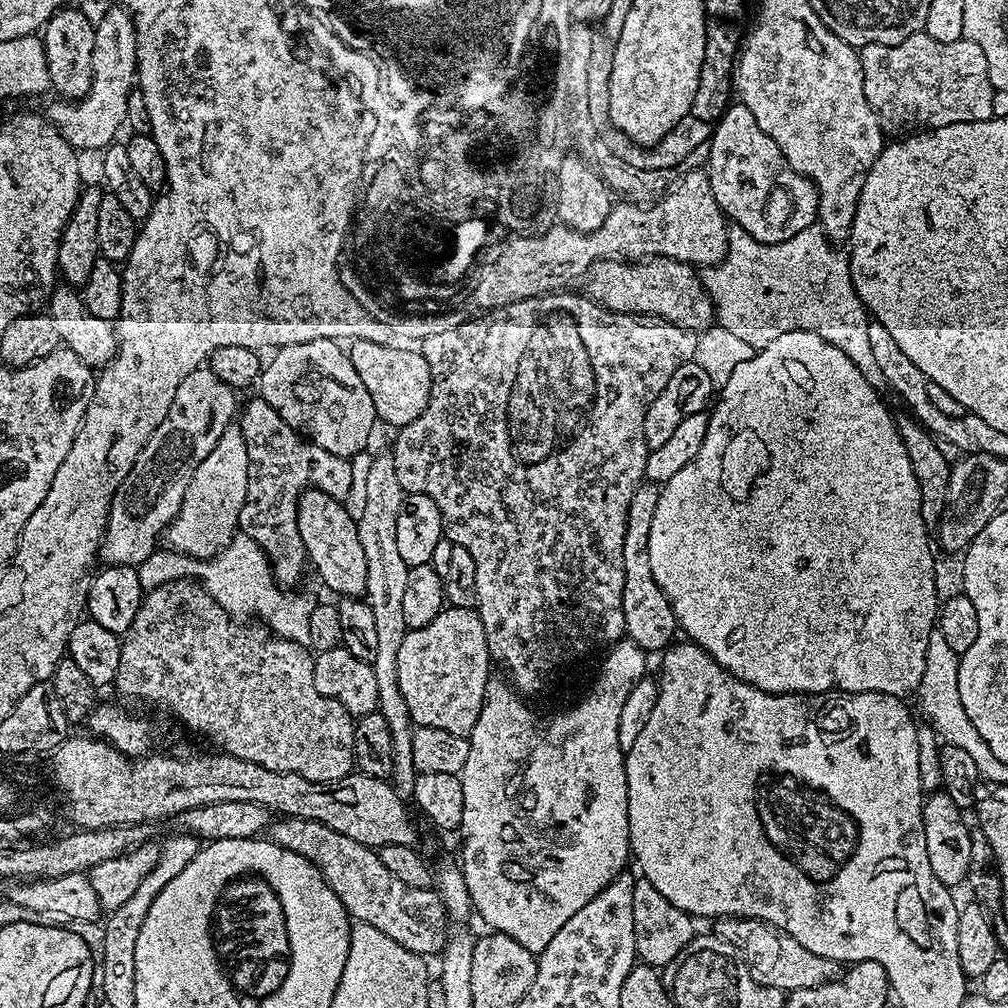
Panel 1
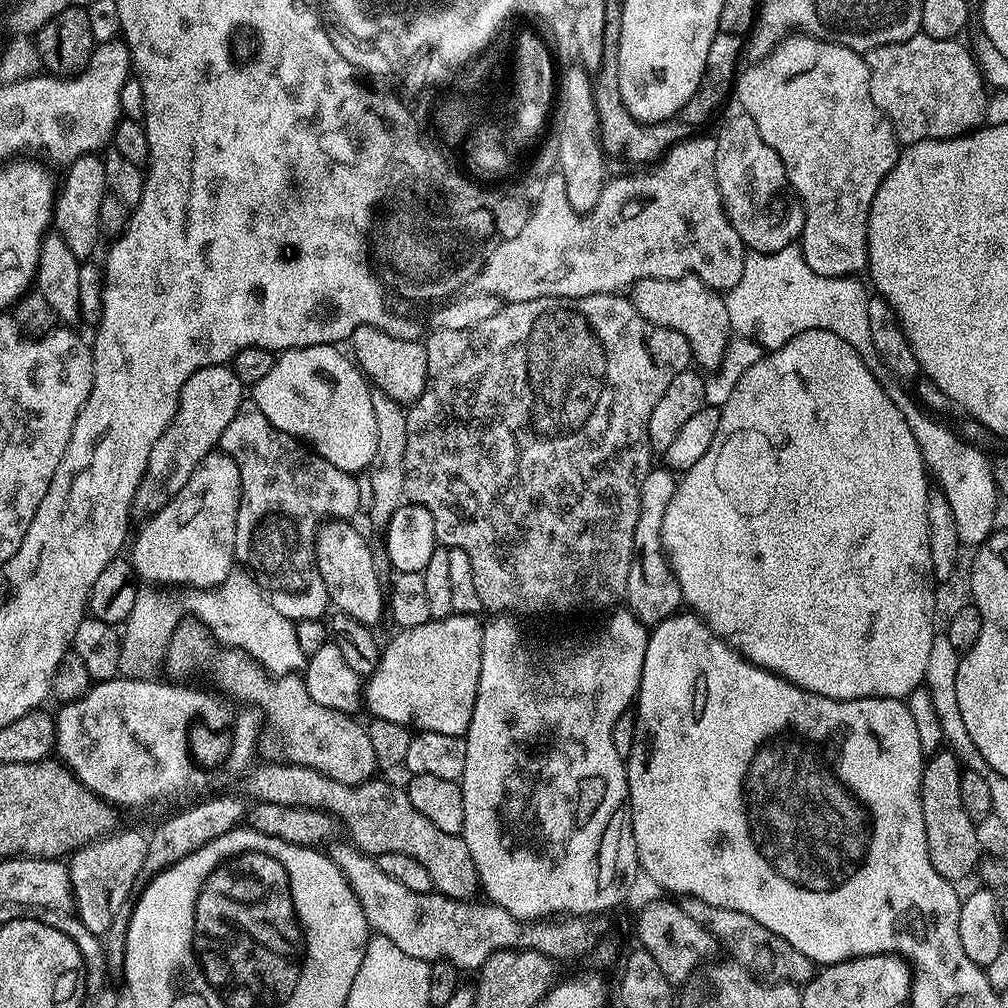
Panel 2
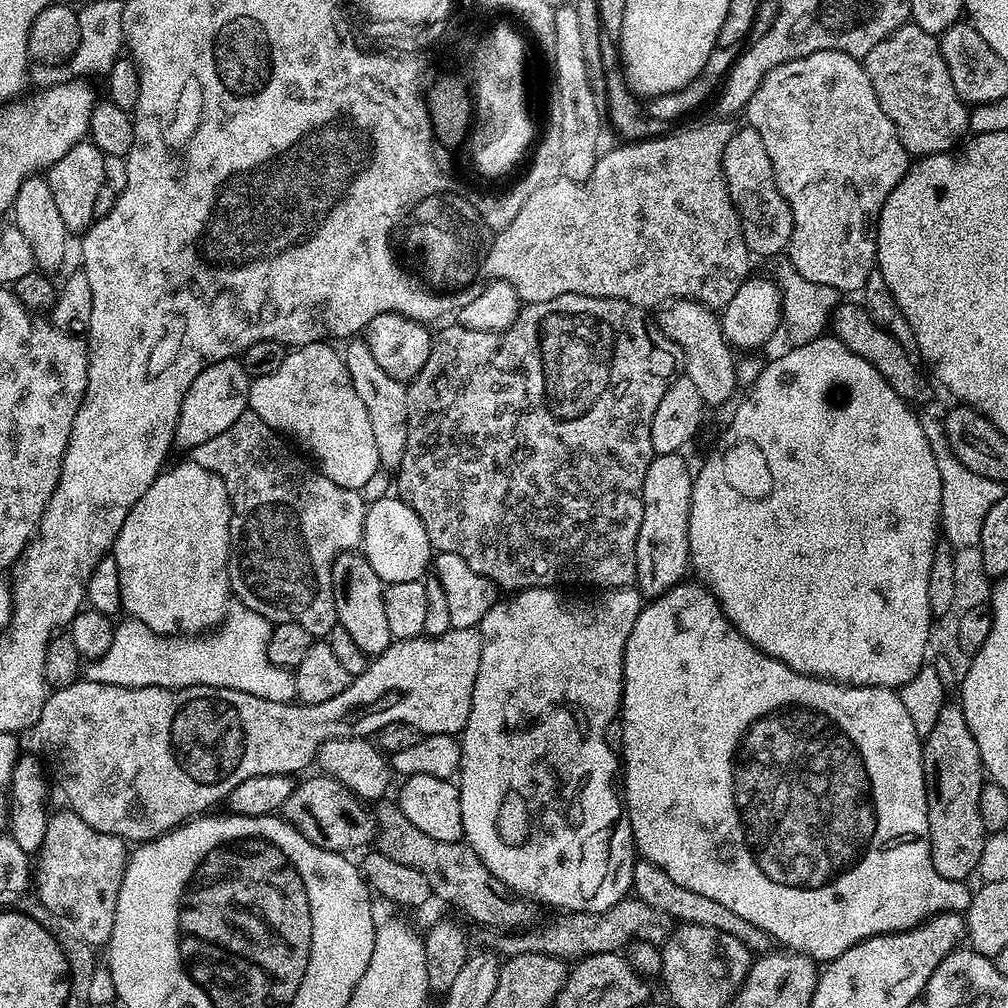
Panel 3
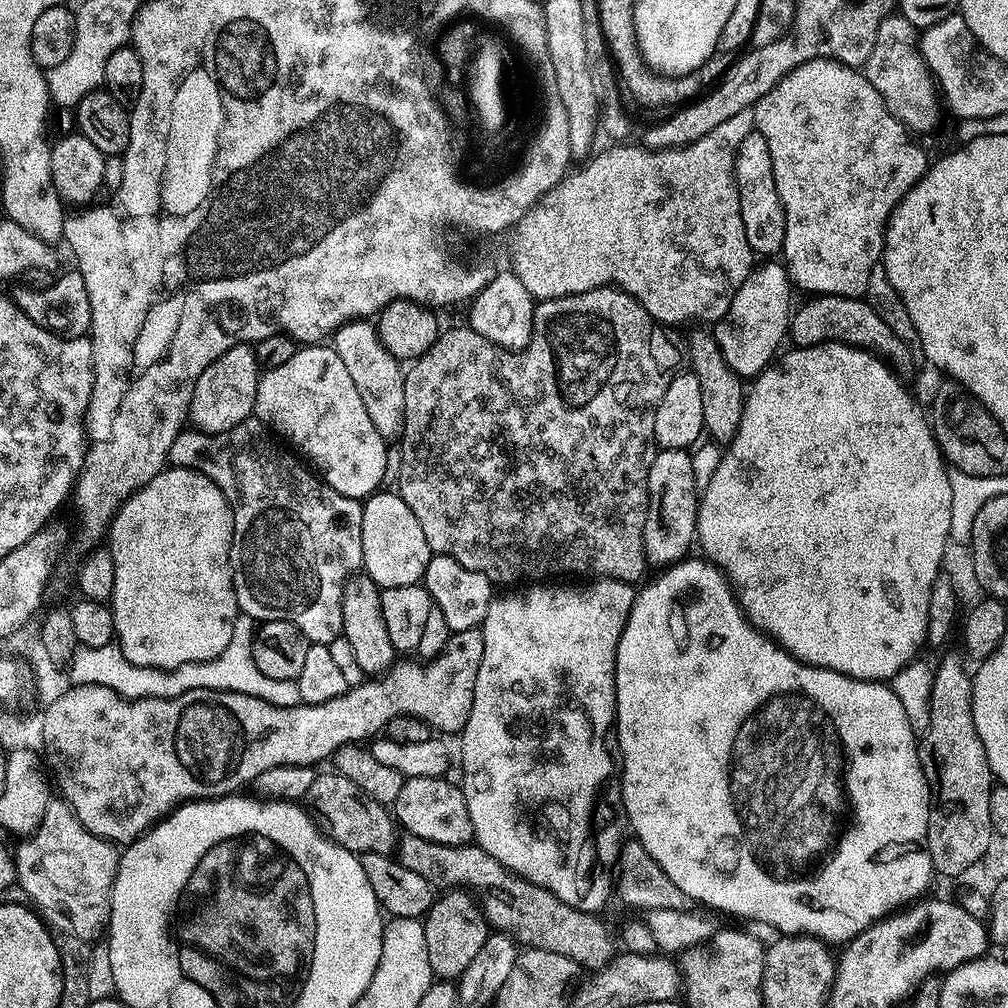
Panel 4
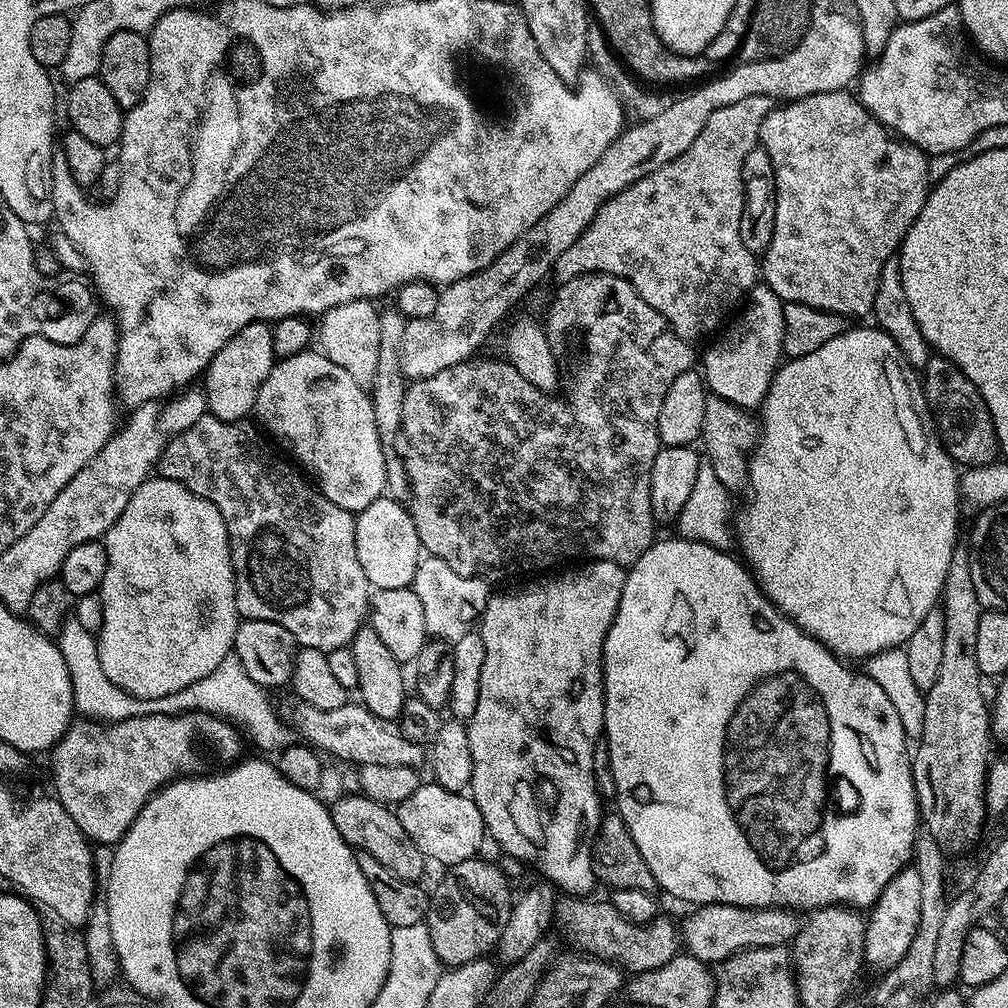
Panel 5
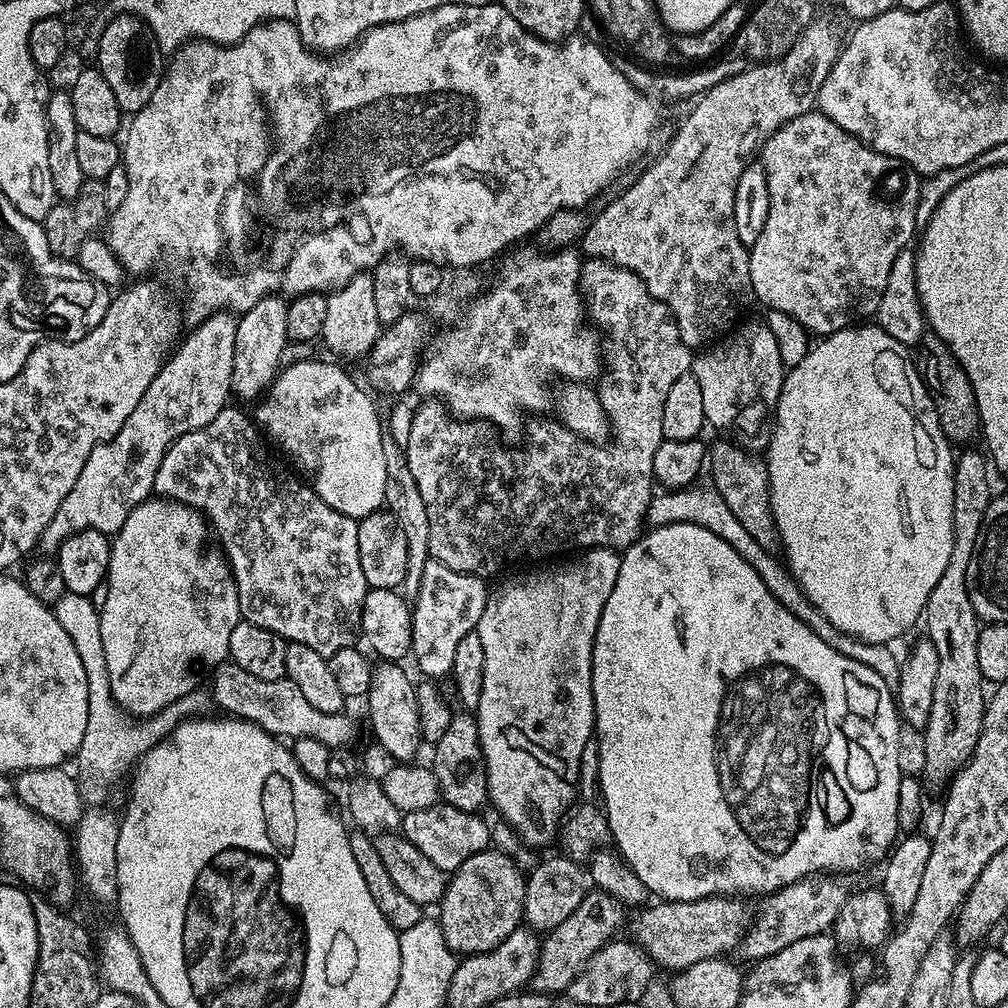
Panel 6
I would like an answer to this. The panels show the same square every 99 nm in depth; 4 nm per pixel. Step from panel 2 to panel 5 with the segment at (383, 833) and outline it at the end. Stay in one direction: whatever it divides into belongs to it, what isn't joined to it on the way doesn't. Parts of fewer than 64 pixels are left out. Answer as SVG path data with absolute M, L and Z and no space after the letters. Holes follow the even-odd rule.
M566 896L559 899L554 908L555 923L564 928L569 940L578 947L575 949L581 953L608 960L630 974L657 969L679 953L679 929L664 914L657 915L648 924L630 923L614 909L610 900L598 902L588 899L592 898Z

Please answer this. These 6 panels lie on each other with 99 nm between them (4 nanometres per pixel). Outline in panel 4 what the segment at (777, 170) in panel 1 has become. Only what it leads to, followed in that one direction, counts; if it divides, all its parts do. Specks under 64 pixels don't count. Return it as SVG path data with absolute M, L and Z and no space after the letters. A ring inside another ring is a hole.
M754 130L750 134L746 134L742 146L738 146L734 174L738 186L738 202L742 206L742 226L746 226L746 242L750 242L752 251L757 257L775 257L784 247L786 214L782 202L778 198L778 186L774 182L774 162L770 162L770 146L766 146L766 138L762 138L760 132Z

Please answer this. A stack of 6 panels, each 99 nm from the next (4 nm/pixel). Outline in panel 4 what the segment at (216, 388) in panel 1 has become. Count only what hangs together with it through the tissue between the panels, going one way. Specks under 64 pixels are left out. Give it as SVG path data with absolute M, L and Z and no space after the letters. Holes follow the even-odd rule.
M238 343L226 350L226 354L210 362L210 366L206 366L206 370L202 370L196 380L192 405L188 408L191 423L199 431L211 434L225 432L238 426L238 422L249 419L256 407L256 391L261 375L262 369L256 361L255 347Z

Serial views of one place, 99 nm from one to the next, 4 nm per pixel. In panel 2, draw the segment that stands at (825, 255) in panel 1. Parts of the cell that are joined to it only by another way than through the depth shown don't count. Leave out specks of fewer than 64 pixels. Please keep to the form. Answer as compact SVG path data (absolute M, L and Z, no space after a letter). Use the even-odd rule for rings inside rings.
M791 244L786 246L782 250L777 252L753 252L749 251L744 258L744 265L742 266L742 278L738 282L738 286L729 288L726 295L724 296L724 301L726 302L726 310L730 314L730 326L732 327L733 333L737 337L744 337L746 339L752 340L754 343L758 343L764 350L775 350L782 347L786 342L790 342L798 334L802 334L806 330L830 330L830 334L838 334L838 338L842 338L842 342L846 342L850 347L852 347L855 352L862 358L862 362L866 362L866 366L870 370L870 374L874 374L878 377L878 386L882 386L882 390L886 390L886 395L890 397L890 402L894 402L894 406L898 406L899 412L902 414L902 418L906 418L906 426L910 426L910 434L914 434L914 442L918 442L918 450L922 454L924 459L924 466L928 469L931 479L934 481L935 487L939 492L944 495L946 502L950 502L950 510L954 513L954 522L958 526L958 538L960 539L961 545L968 546L979 546L992 535L994 529L997 527L996 524L996 507L1002 503L1002 497L999 488L996 486L996 479L992 473L992 460L989 457L984 457L982 453L979 452L977 445L975 443L969 442L964 439L963 435L951 432L946 425L943 424L943 419L937 418L932 412L928 411L927 408L921 404L915 395L911 391L908 392L903 383L897 380L895 376L891 375L887 368L885 368L884 363L878 358L878 354L874 350L874 346L870 342L870 321L866 315L866 306L868 305L868 297L870 295L869 289L865 284L860 281L860 278L856 276L823 276L822 274L814 274L814 270L810 270L810 266L806 266L806 258L802 253L800 253L799 247L796 244Z

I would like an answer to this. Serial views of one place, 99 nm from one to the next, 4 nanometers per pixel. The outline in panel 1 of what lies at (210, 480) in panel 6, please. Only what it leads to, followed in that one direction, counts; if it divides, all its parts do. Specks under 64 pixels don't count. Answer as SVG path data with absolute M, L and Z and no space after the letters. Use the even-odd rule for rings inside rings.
M262 398L243 405L238 416L242 438L246 438L248 455L248 489L242 506L239 531L263 550L272 565L277 581L296 580L306 572L304 543L298 534L298 502L308 488L317 488L336 500L347 501L354 482L349 457L330 454L293 430L288 423Z

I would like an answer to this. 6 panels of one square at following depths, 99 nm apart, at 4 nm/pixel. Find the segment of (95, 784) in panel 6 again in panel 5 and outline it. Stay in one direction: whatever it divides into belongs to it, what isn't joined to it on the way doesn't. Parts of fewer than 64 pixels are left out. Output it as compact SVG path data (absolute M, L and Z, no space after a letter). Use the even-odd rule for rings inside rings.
M69 618L64 621L58 633L58 643L62 650L62 658L66 658L66 670L70 670L75 711L85 717L97 722L115 722L153 714L176 716L180 712L209 712L239 726L243 733L246 736L248 734L249 738L264 751L261 753L279 754L283 748L289 748L294 743L293 729L276 717L276 712L268 701L269 689L254 682L254 678L250 678L250 674L242 670L242 662L238 662L235 654L230 654L225 660L218 662L218 670L206 674L206 678L198 678L198 682L166 698L143 701L134 698L128 692L123 692L114 682L110 682L110 678L106 678L106 670L102 670L102 662L96 649L97 641L93 633L82 630L82 625L76 619Z

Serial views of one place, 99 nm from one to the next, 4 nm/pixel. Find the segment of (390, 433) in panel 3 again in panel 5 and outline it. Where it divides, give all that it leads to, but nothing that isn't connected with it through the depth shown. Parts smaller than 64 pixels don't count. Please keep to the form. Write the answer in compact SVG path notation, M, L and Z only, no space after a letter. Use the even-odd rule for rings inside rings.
M371 300L346 302L323 313L318 320L319 351L328 356L334 366L342 366L342 370L346 370L354 382L365 386L371 386L375 382L378 367L380 312L376 306Z

